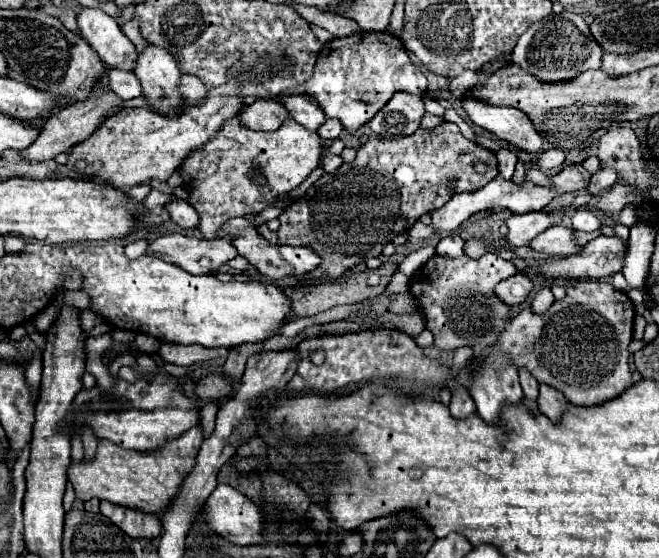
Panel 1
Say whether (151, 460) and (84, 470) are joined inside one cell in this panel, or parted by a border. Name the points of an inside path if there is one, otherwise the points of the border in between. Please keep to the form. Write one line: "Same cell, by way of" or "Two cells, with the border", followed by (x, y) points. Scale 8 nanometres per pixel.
Same cell, by way of (138, 477), (105, 465)

